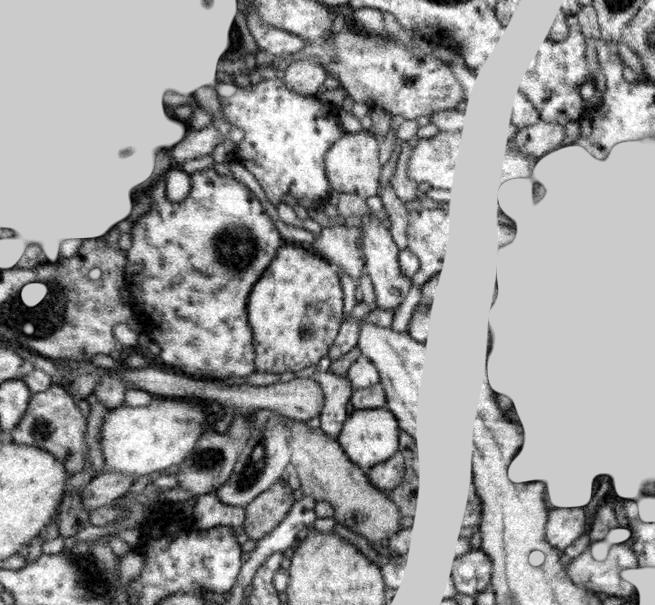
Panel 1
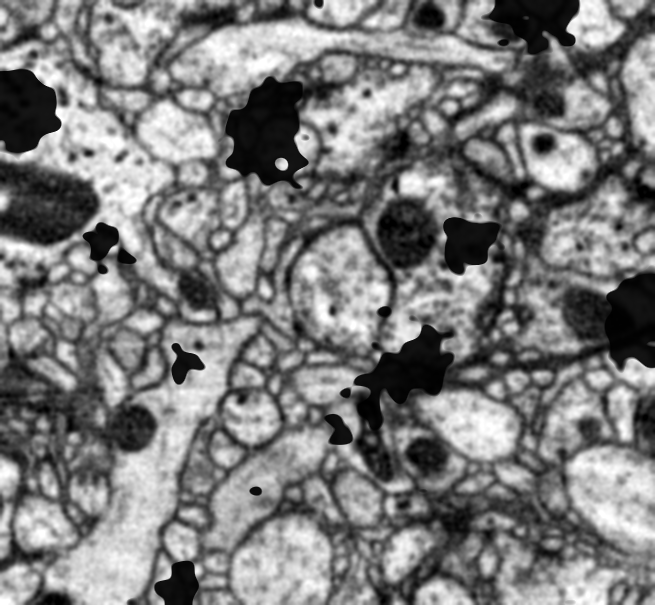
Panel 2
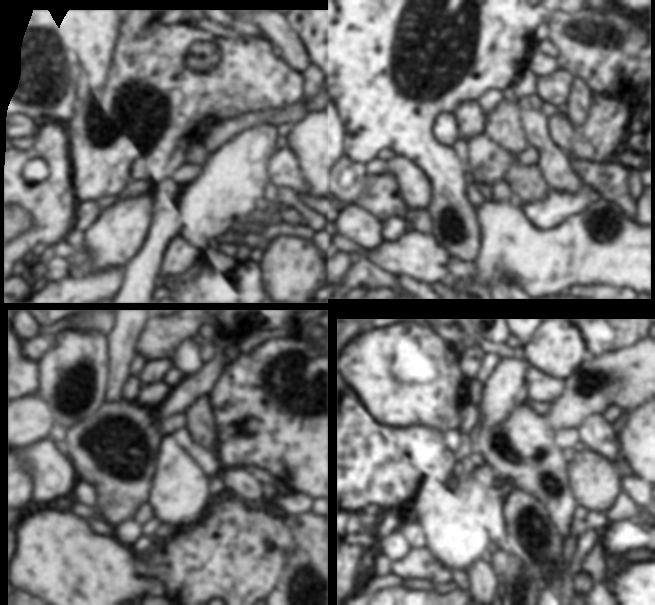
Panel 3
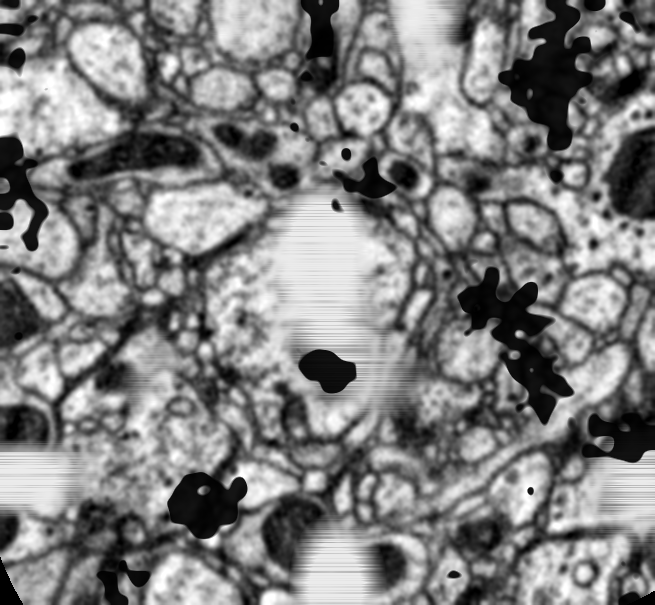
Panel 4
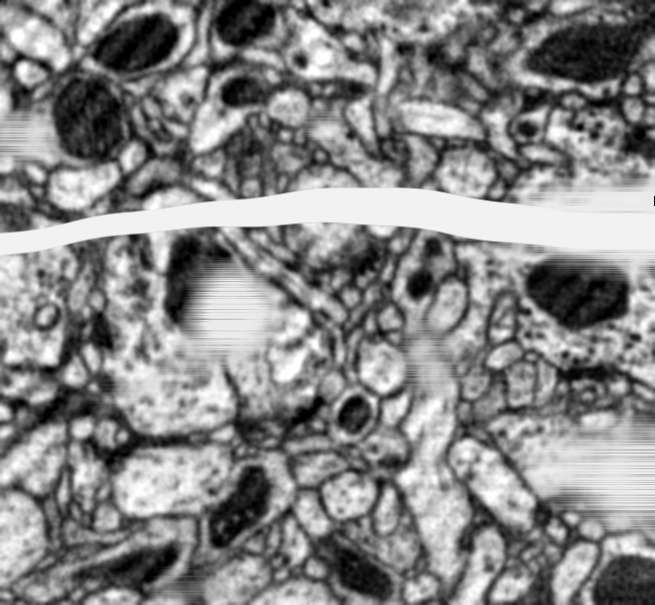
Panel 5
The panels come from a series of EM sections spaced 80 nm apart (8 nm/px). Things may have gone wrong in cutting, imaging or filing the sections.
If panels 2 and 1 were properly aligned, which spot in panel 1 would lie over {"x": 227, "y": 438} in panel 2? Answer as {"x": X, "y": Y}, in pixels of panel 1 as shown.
{"x": 389, "y": 457}

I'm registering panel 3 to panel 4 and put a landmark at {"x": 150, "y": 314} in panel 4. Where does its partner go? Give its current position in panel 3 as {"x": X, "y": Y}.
{"x": 364, "y": 564}

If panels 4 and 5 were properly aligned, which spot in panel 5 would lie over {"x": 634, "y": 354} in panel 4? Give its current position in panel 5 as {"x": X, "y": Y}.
{"x": 468, "y": 118}

